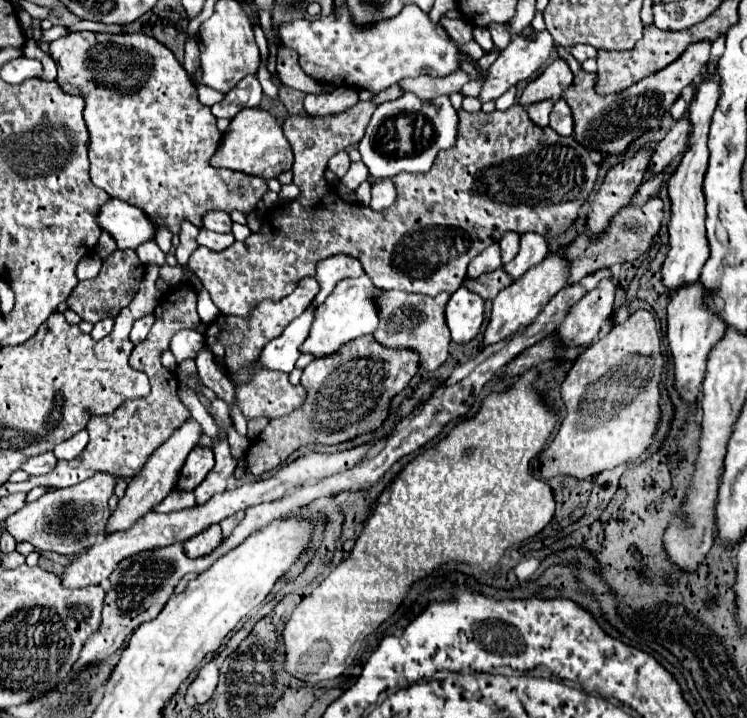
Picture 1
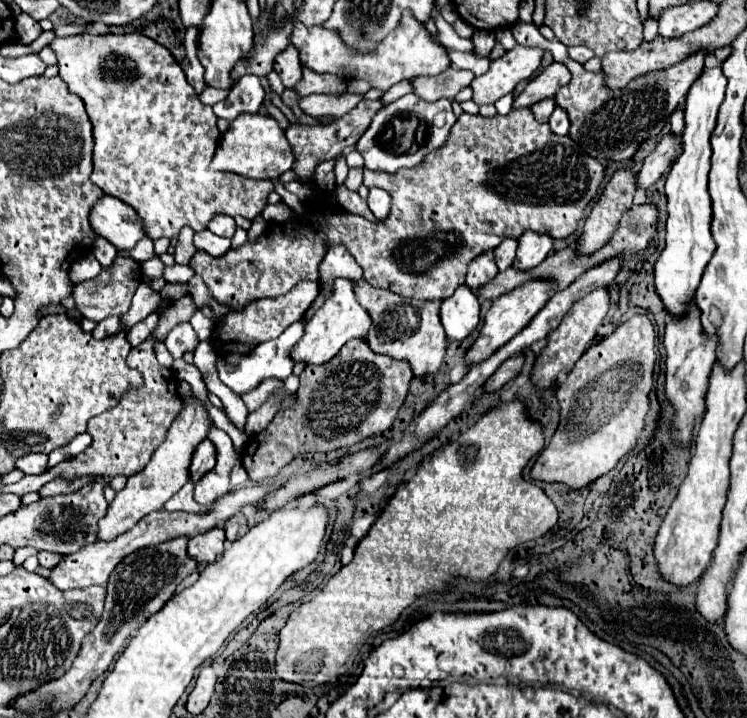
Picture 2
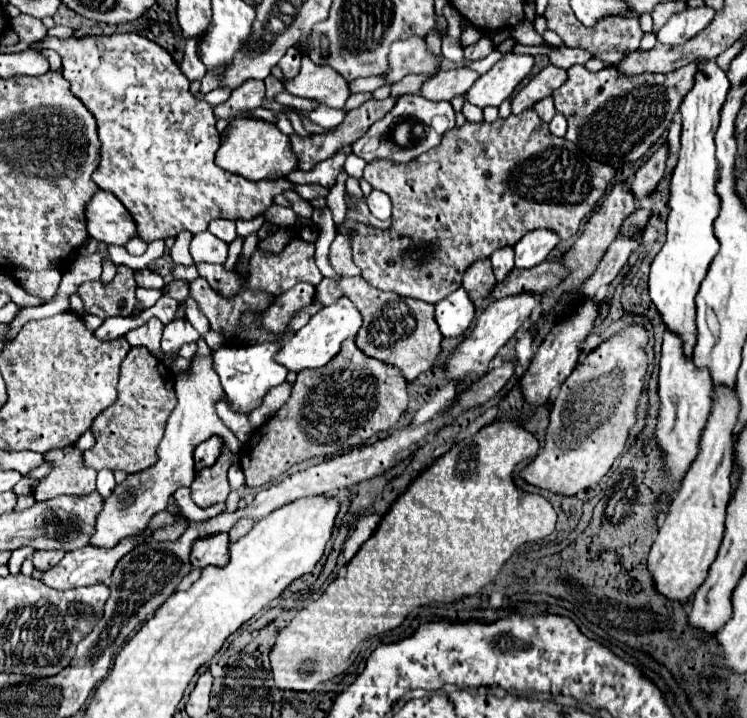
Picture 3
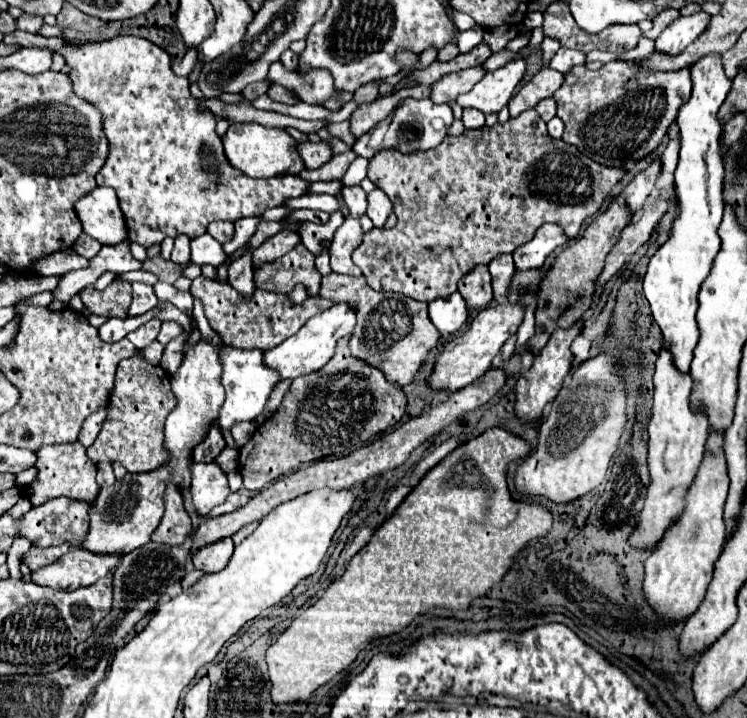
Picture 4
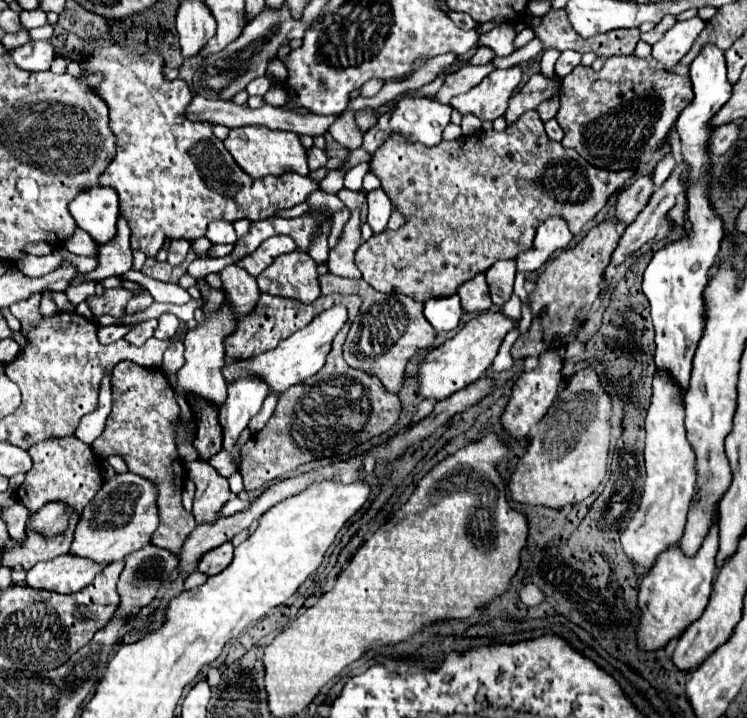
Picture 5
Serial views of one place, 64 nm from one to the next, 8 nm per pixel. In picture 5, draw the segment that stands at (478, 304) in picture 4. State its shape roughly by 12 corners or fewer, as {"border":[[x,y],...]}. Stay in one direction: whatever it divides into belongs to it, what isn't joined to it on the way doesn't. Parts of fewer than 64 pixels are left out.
{"border":[[484,274],[458,288],[464,312],[482,314],[492,308]]}

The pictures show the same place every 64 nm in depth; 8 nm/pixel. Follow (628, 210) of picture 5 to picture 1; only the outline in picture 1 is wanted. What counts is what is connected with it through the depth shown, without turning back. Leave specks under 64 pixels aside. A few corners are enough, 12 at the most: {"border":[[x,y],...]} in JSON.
{"border":[[688,114],[670,128],[648,162],[660,174],[686,150]]}

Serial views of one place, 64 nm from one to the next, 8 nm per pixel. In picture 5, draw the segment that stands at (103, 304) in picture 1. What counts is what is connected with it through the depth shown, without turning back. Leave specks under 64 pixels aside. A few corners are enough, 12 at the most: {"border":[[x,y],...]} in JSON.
{"border":[[124,288],[106,290],[104,296],[88,298],[96,318],[124,316],[126,302],[132,298]]}

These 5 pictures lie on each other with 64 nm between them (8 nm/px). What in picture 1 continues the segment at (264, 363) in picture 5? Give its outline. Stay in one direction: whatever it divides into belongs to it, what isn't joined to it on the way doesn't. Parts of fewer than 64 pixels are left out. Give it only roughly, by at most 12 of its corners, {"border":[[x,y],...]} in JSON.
{"border":[[340,280],[316,310],[300,352],[324,358],[372,334],[376,288]]}

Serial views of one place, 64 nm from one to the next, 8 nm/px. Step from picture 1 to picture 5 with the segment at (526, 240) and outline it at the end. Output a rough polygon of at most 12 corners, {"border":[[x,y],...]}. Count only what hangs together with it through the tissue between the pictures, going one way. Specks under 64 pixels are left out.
{"border":[[560,216],[544,220],[534,246],[516,258],[518,272],[538,270],[572,232]]}

